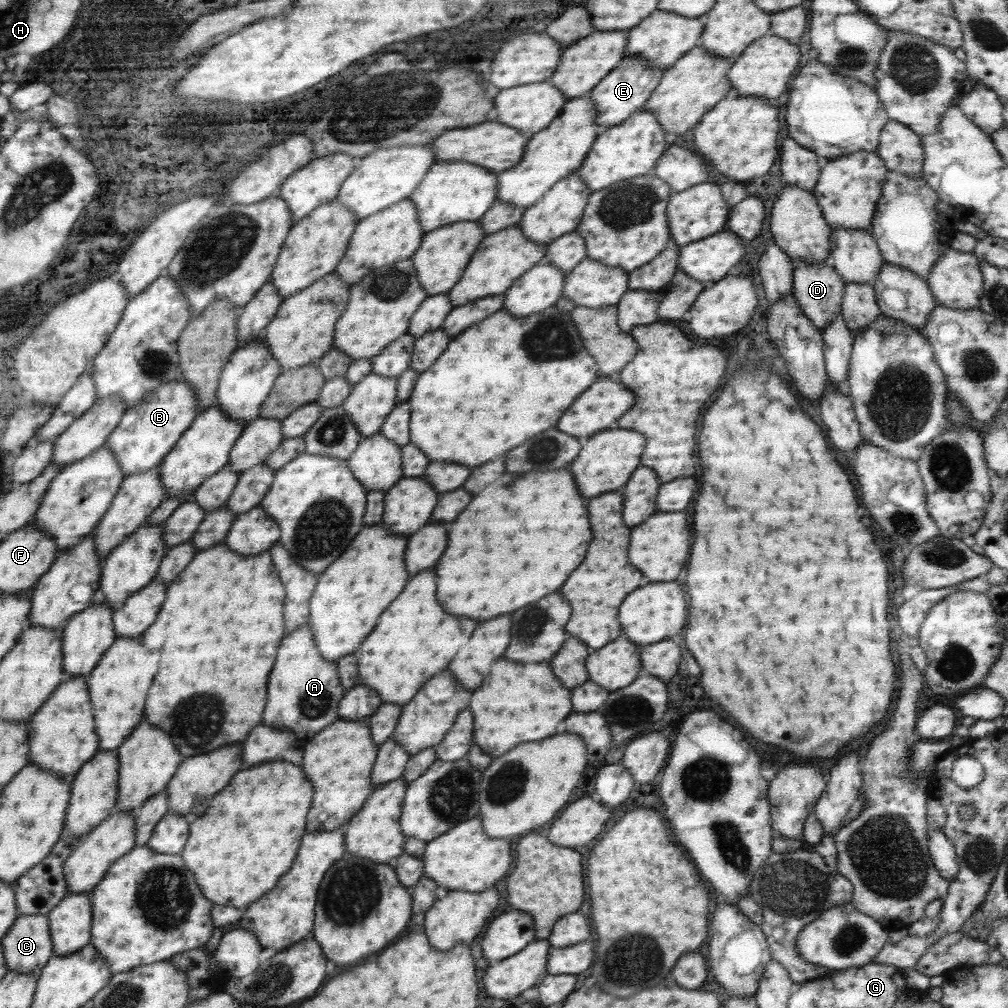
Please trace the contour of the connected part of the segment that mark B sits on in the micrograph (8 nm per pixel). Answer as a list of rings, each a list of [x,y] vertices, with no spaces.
[[[184,378],[158,386],[136,407],[126,410],[118,426],[108,435],[108,448],[114,452],[116,462],[124,476],[152,470],[161,465],[164,457],[172,450],[176,441],[188,430],[196,418],[196,396],[190,384]]]

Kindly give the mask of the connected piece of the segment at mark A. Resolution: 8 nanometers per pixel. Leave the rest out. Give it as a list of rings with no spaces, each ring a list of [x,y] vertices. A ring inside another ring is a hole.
[[[302,624],[292,634],[284,636],[274,668],[268,680],[268,704],[264,712],[264,724],[272,728],[286,726],[298,739],[311,739],[320,730],[336,721],[338,705],[345,690],[338,678],[336,662],[326,662],[318,648],[310,624]]]

